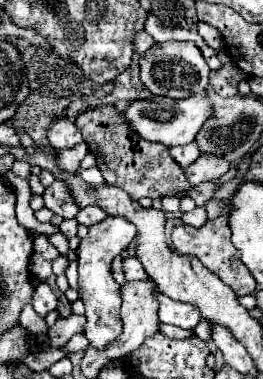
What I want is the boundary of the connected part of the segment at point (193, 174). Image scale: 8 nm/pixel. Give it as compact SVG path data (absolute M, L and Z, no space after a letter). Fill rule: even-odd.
M202 154L198 160L194 160L186 170L186 178L190 180L190 184L200 184L206 180L218 180L220 176L224 176L230 170L230 162L226 158L214 156L214 154Z

